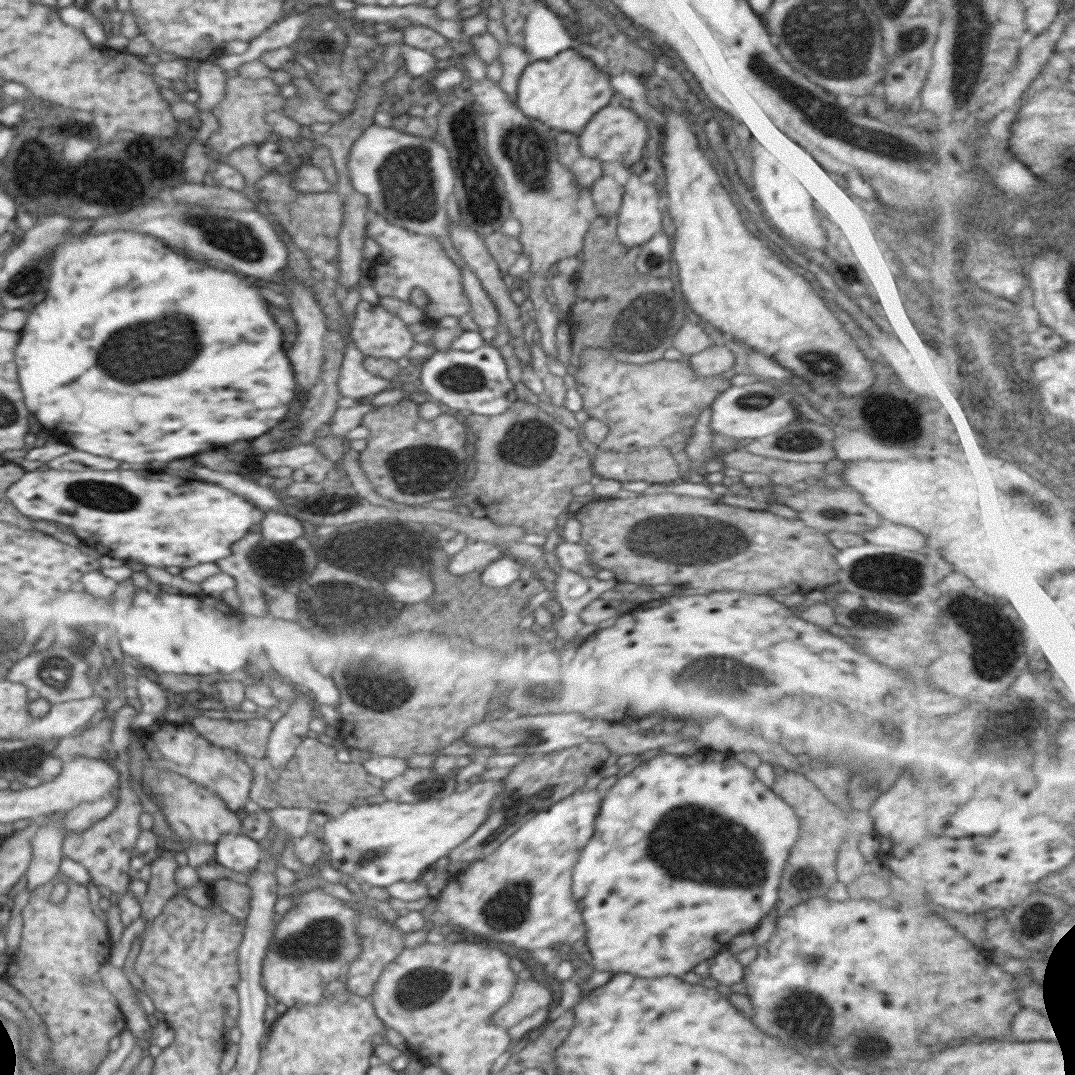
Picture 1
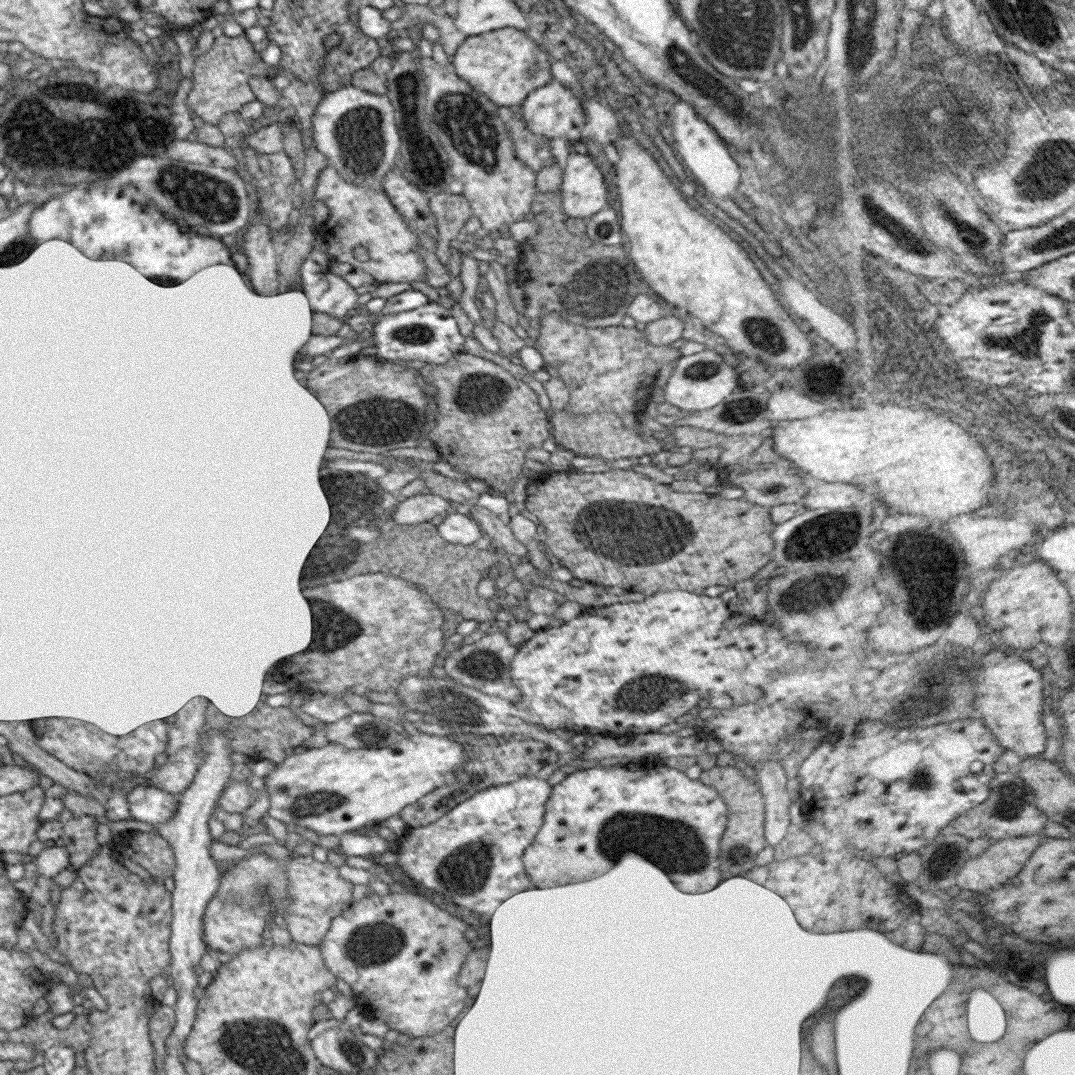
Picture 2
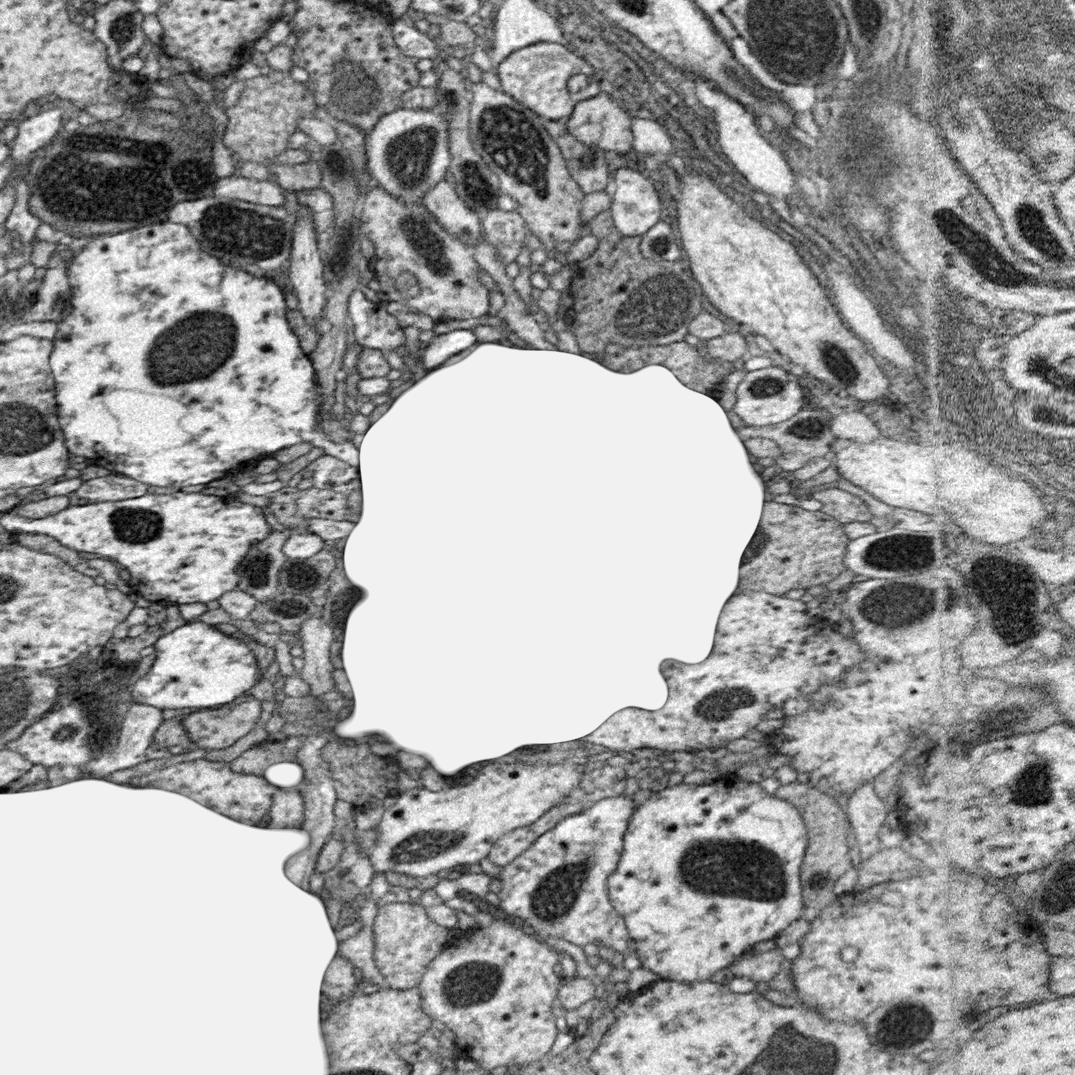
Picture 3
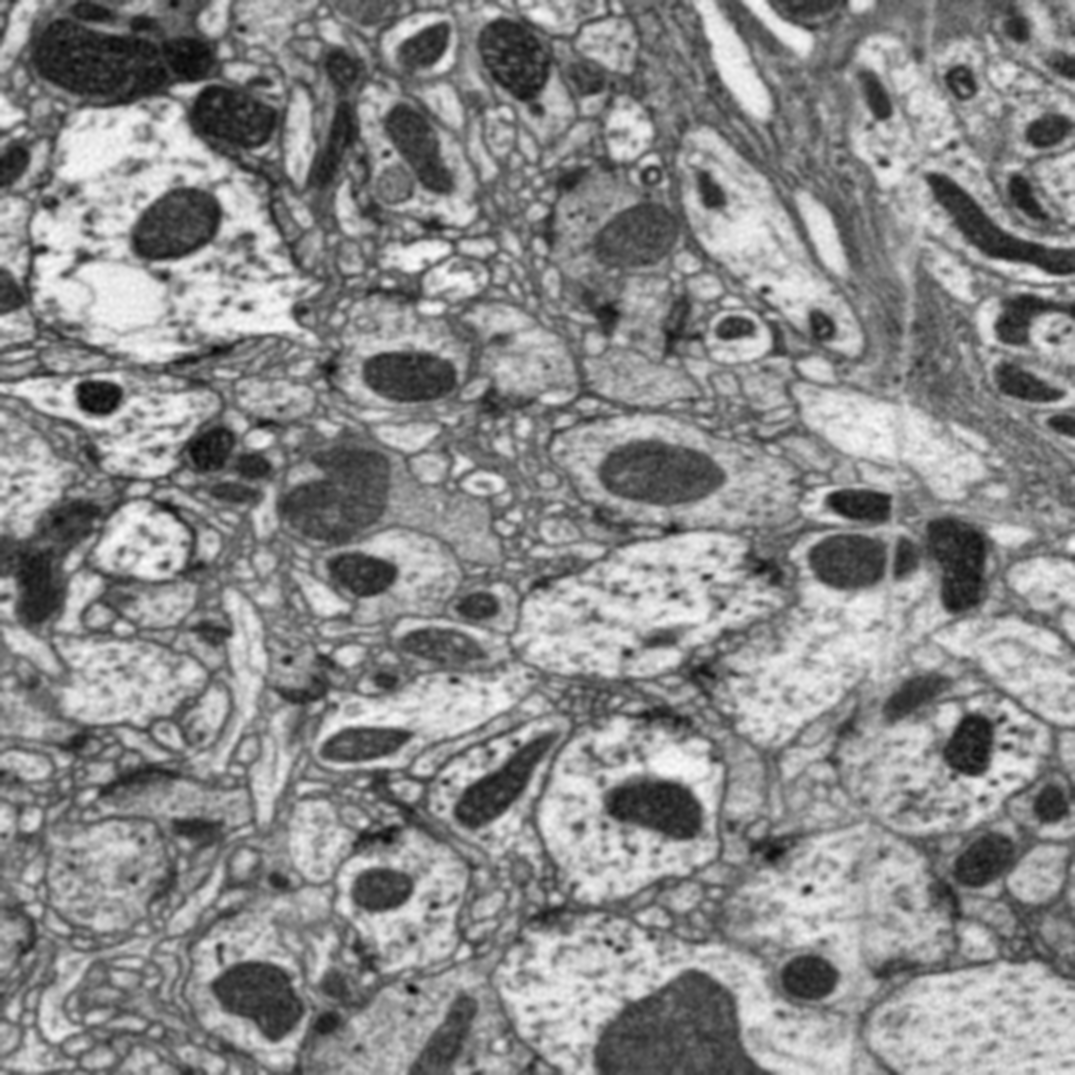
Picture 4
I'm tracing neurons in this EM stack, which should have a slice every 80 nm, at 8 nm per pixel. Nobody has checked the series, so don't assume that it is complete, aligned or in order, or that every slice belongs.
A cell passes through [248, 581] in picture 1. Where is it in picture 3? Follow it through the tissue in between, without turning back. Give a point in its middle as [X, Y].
[258, 574]

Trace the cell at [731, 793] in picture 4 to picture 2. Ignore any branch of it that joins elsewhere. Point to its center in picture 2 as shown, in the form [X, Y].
[746, 827]

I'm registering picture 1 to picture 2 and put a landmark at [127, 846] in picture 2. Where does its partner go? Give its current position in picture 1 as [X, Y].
[206, 885]

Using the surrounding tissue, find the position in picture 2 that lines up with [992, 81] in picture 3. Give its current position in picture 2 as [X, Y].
[902, 76]

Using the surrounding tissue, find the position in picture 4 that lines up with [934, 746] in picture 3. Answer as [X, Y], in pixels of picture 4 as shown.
[869, 703]

